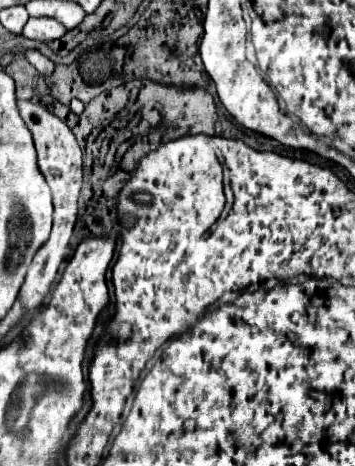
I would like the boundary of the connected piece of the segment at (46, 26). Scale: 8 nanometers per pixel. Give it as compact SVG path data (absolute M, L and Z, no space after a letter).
M42 16L42 18L30 18L22 30L22 34L26 38L32 38L32 40L40 40L40 42L52 42L52 40L58 40L66 34L66 28L54 20L54 18L48 18L48 16Z

